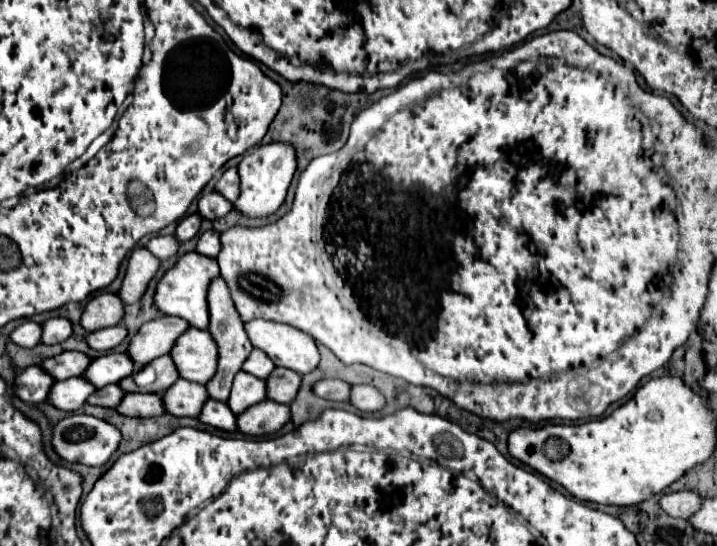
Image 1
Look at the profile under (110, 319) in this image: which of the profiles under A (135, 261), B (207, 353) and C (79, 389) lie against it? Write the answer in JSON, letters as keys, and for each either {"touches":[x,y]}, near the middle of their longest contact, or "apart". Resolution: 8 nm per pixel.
{"A":{"touches":[121,299]},"B":"apart","C":"apart"}

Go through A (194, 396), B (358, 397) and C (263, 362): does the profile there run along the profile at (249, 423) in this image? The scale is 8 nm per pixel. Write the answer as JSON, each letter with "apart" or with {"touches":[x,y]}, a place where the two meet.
{"A":"apart","B":"apart","C":"apart"}

